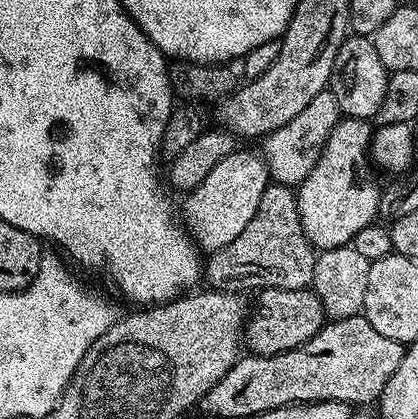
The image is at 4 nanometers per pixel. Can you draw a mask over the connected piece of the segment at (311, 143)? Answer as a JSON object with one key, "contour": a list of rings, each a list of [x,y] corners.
{"contour":[[[326,89],[317,94],[315,101],[311,101],[311,105],[307,105],[307,109],[303,109],[303,113],[299,113],[299,117],[291,117],[291,121],[287,121],[287,125],[264,136],[263,158],[266,165],[269,166],[270,180],[291,188],[296,188],[301,184],[307,177],[307,173],[311,173],[311,169],[315,169],[315,165],[327,145],[327,137],[331,137],[331,129],[335,129],[335,125],[341,122],[342,118],[339,101],[333,96],[332,90]]]}

